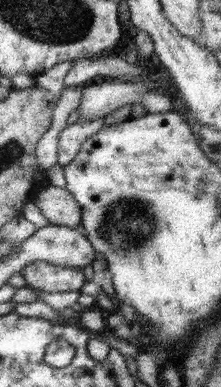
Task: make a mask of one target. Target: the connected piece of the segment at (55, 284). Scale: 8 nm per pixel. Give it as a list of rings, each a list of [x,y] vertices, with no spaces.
[[[37,261],[26,266],[20,273],[29,288],[47,293],[65,293],[65,291],[80,290],[85,285],[89,271]]]

